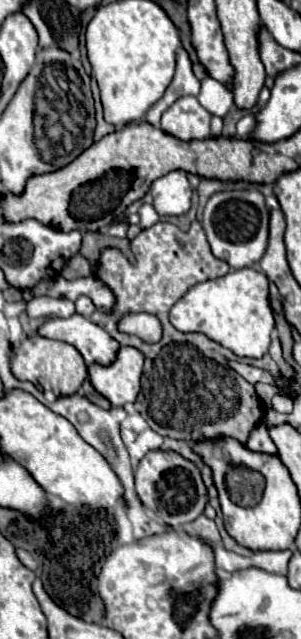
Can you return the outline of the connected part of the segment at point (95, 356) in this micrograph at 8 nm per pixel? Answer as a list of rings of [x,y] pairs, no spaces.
[[[80,314],[70,318],[50,318],[38,328],[38,332],[46,338],[72,344],[86,364],[110,366],[116,360],[116,350],[120,350],[120,344],[104,328]]]

